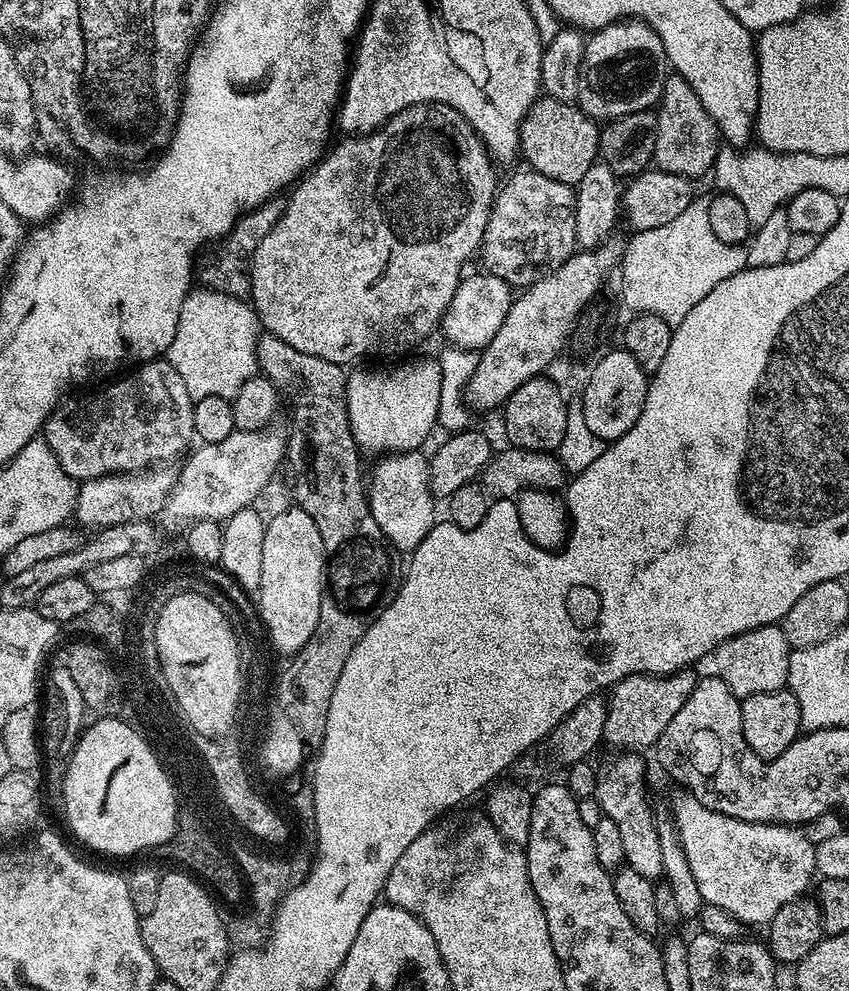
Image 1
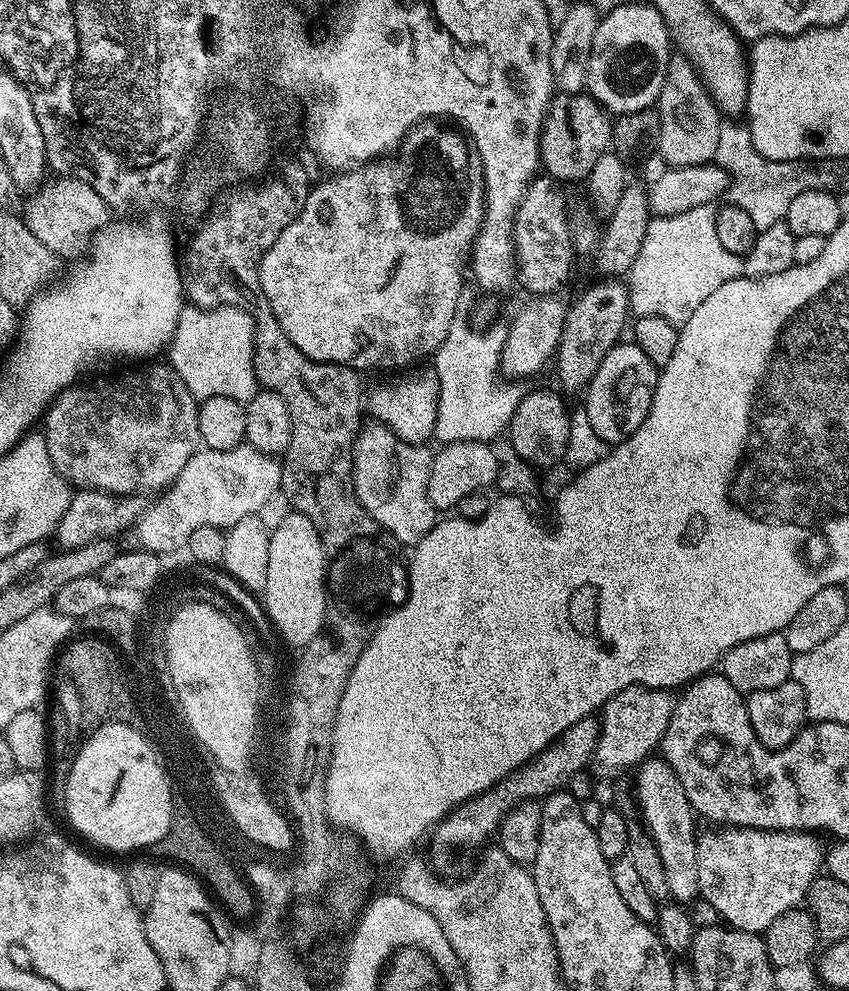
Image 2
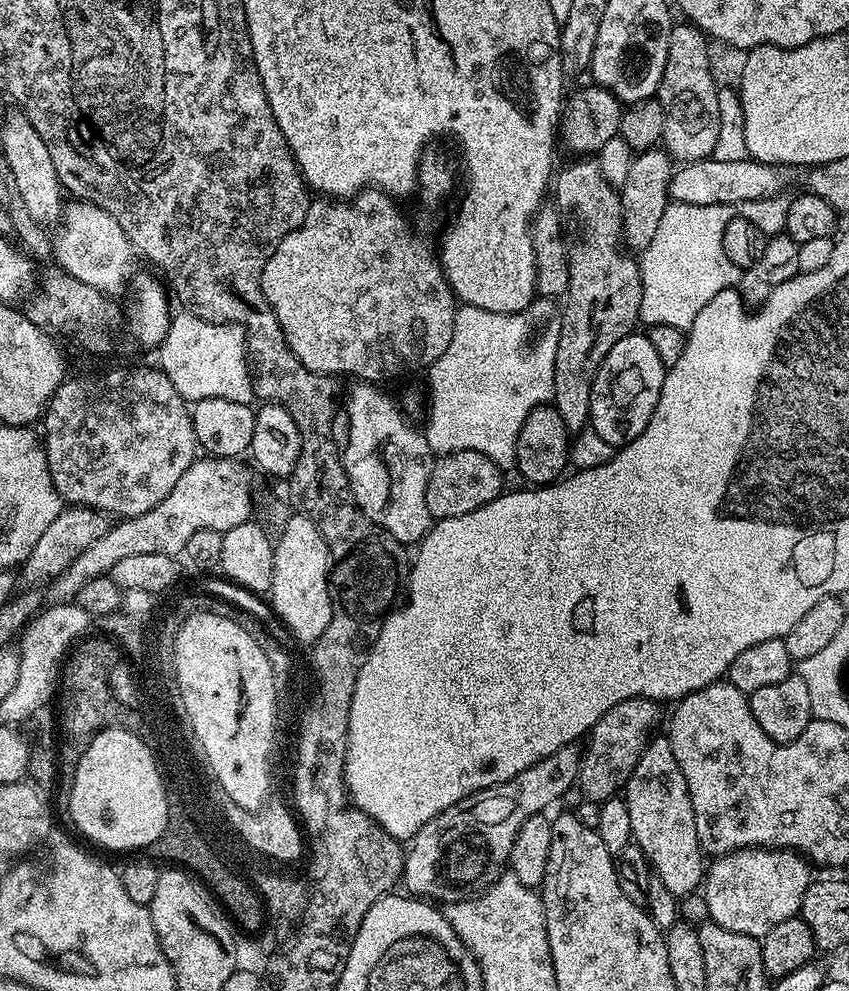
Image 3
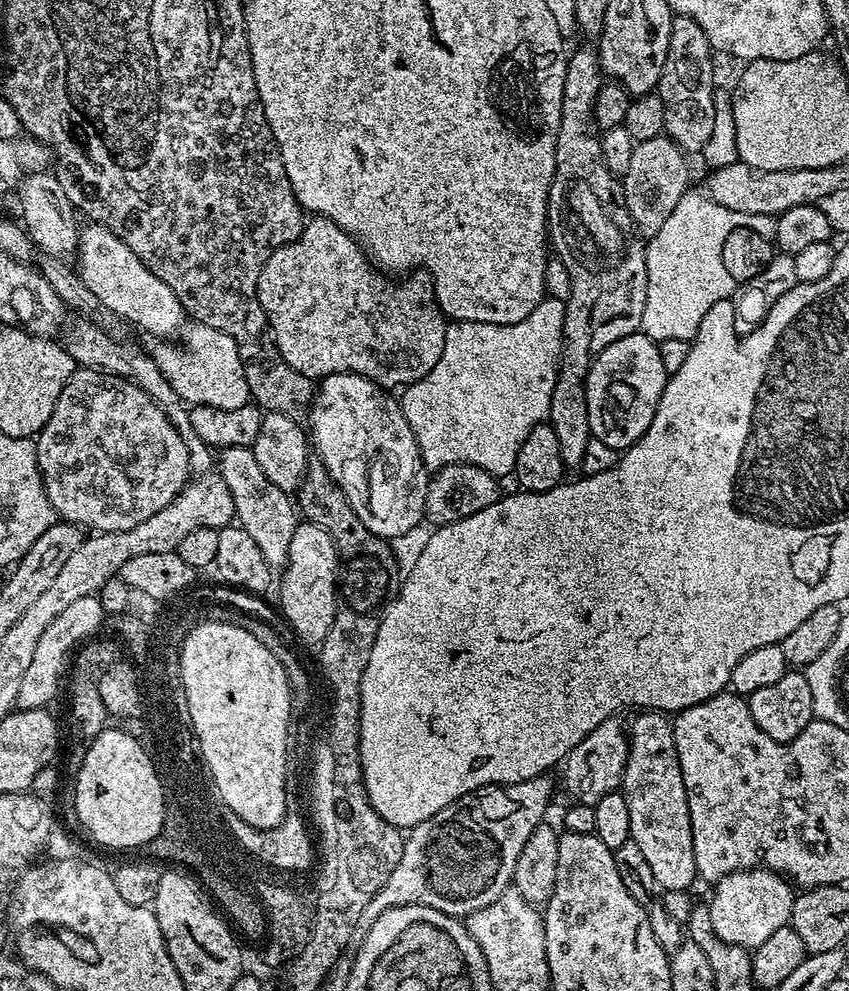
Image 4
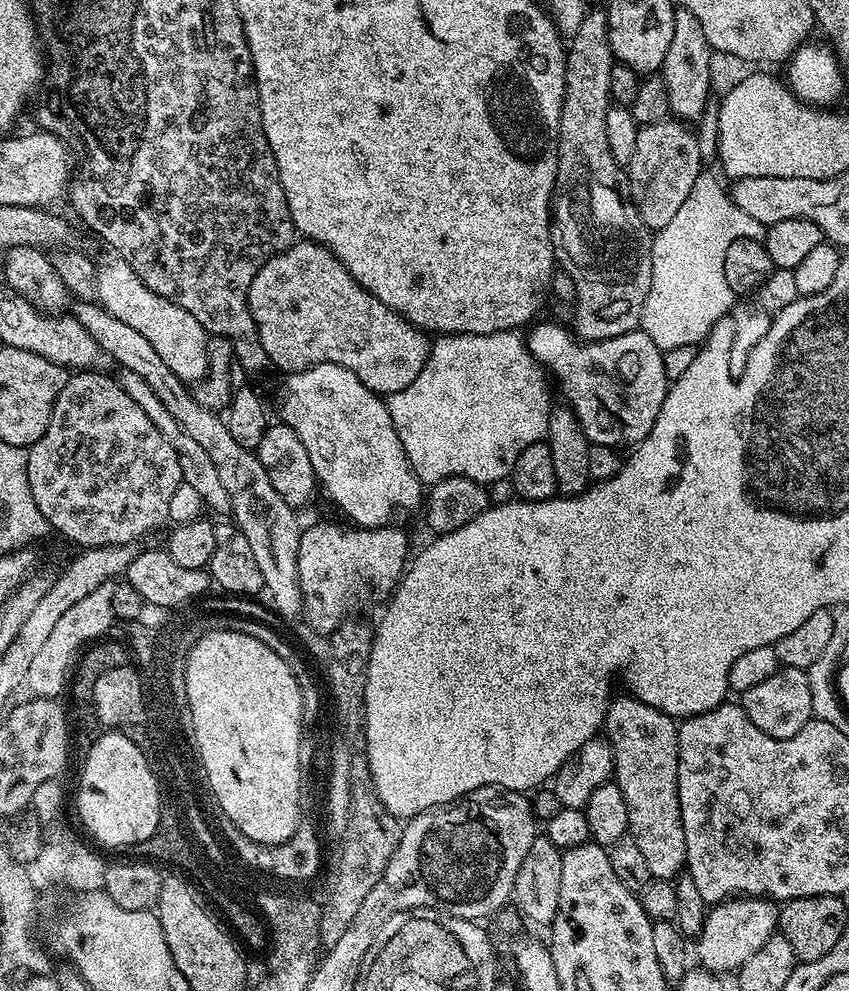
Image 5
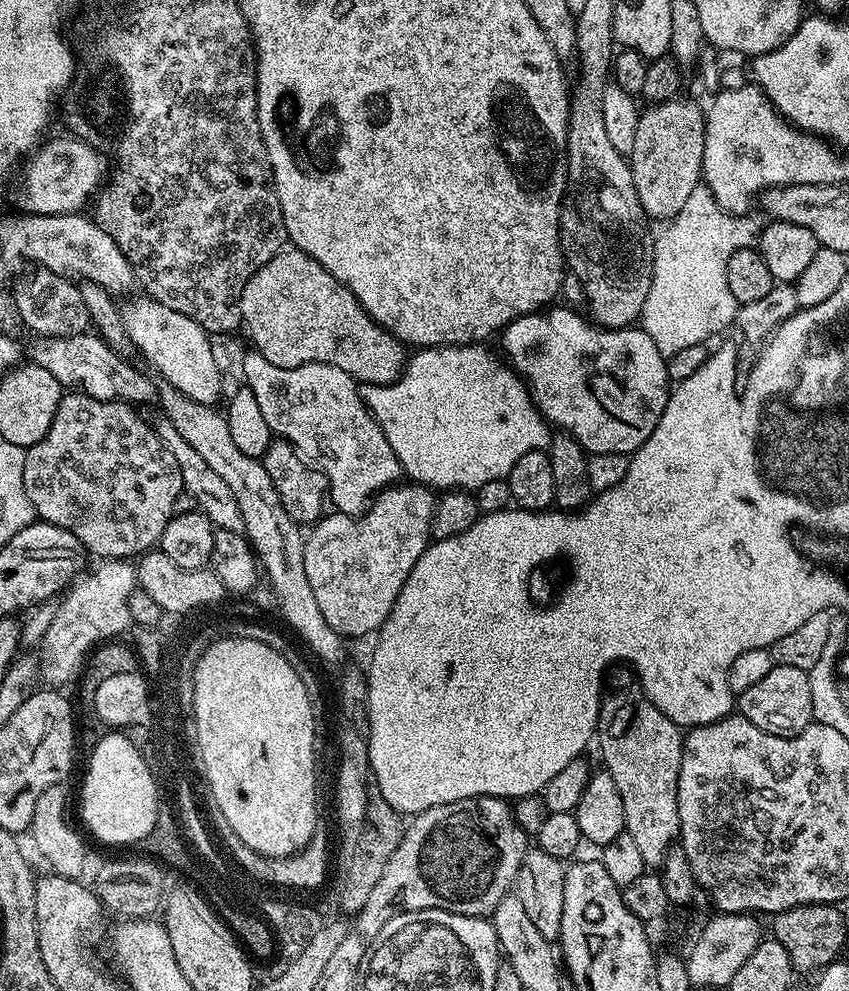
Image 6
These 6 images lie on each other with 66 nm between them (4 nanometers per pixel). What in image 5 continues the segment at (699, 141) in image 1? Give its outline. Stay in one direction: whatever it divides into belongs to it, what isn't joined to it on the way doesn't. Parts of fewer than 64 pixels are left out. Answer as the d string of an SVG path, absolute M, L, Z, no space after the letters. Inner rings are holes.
M684 8L676 9L674 34L670 37L670 50L666 50L662 77L669 95L669 113L681 122L699 121L708 104L708 91L712 88L712 47L706 42L698 18Z

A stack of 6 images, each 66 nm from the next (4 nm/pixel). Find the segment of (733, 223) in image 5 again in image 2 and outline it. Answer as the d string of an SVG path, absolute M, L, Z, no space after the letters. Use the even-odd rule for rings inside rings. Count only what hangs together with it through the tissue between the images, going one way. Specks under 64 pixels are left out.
M716 204L694 206L686 214L657 216L649 219L642 250L626 277L628 307L633 317L653 316L681 325L690 314L726 282L739 278L744 270L741 257L722 250L716 229Z

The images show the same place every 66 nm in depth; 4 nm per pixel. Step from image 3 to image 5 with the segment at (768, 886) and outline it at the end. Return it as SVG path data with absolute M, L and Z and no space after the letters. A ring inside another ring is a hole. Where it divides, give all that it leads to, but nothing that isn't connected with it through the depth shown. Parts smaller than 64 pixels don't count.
M733 898L713 904L707 909L704 925L694 944L694 956L699 967L711 973L735 973L744 965L750 954L758 954L762 950L762 942L766 942L777 931L778 908L767 898Z

